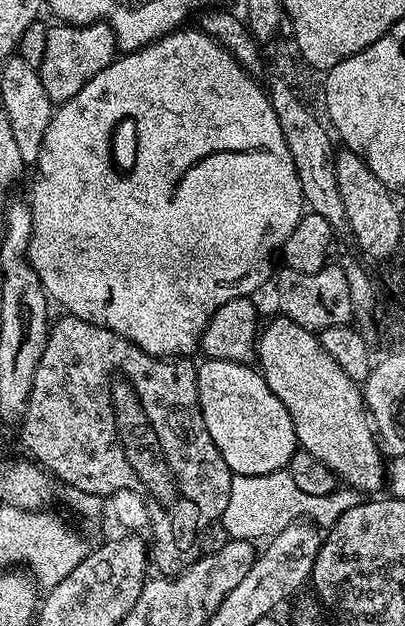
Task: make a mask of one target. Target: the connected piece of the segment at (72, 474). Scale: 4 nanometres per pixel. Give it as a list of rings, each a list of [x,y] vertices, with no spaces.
[[[67,314],[61,315],[61,320],[51,325],[48,334],[48,345],[46,350],[42,350],[42,362],[38,362],[38,370],[34,370],[34,386],[30,386],[30,398],[24,411],[22,419],[19,421],[20,440],[28,447],[27,455],[41,468],[47,470],[53,477],[65,480],[69,484],[69,489],[85,492],[86,494],[98,497],[107,497],[108,493],[115,488],[125,487],[124,471],[129,468],[136,472],[140,479],[139,487],[143,495],[150,501],[150,524],[156,527],[156,537],[150,540],[150,564],[156,568],[161,577],[180,576],[186,569],[198,559],[196,550],[196,539],[198,534],[206,526],[217,523],[223,517],[226,510],[226,502],[230,502],[230,482],[234,473],[226,466],[222,454],[218,454],[218,446],[214,446],[214,438],[210,438],[210,430],[206,430],[206,422],[202,418],[200,409],[200,399],[198,398],[198,382],[196,381],[195,363],[191,364],[188,358],[165,358],[162,356],[151,356],[146,354],[134,342],[106,330],[102,326],[94,326],[90,322],[80,320],[76,316]]]

